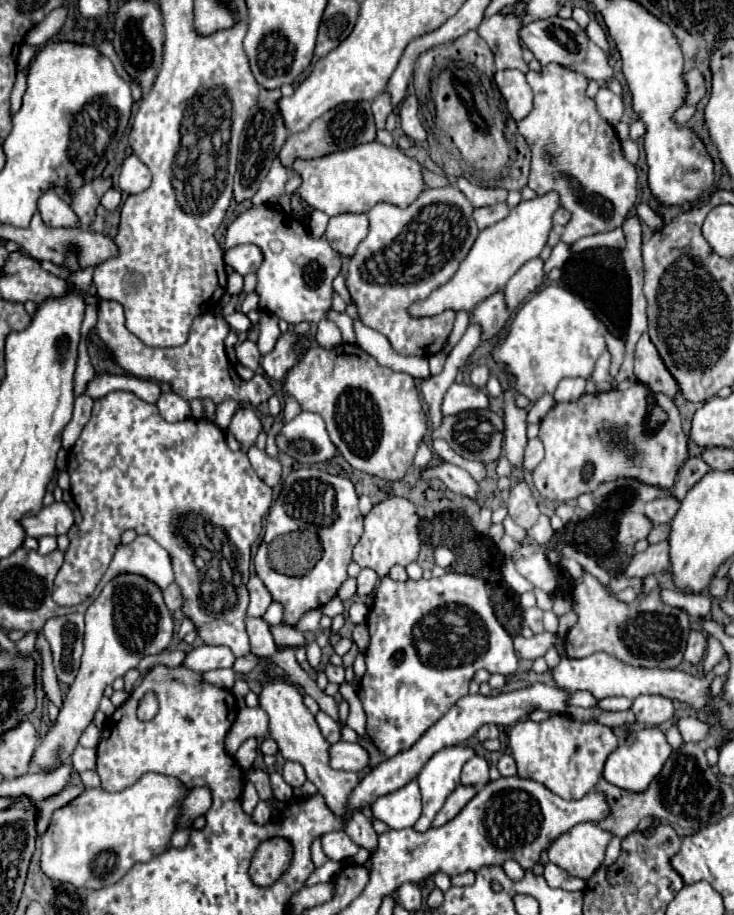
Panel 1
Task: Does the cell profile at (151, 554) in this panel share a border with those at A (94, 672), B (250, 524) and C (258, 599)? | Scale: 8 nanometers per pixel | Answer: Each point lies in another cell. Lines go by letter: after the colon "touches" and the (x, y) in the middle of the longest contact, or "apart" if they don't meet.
A: touches (129, 573)
B: touches (165, 549)
C: apart

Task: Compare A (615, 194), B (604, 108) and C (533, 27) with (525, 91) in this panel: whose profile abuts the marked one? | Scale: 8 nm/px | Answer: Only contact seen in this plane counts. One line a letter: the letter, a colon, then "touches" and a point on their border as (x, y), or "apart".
A: touches (532, 99)
B: apart
C: apart

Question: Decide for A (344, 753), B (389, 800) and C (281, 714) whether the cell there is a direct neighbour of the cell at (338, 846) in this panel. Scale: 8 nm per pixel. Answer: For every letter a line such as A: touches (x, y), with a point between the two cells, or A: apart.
A: apart
B: apart
C: touches (350, 838)

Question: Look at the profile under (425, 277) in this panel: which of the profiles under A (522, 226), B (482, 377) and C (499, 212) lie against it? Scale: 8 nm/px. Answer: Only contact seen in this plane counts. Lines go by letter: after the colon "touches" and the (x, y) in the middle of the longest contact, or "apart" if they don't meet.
A: touches (439, 286)
B: apart
C: touches (475, 220)

